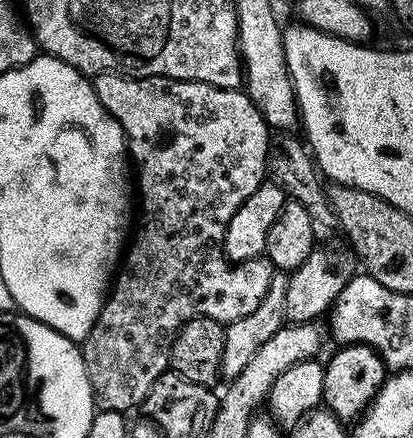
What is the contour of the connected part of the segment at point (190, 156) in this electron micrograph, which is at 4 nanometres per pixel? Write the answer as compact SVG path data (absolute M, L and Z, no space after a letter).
M110 71L105 73L96 73L93 77L95 94L97 99L101 99L101 107L117 119L117 123L123 128L123 135L127 138L127 152L130 160L133 162L133 169L139 172L139 181L137 177L137 197L143 200L143 214L138 214L137 228L130 238L129 244L125 249L125 260L114 278L113 284L108 292L106 301L103 302L97 323L89 331L89 335L81 343L81 352L83 362L89 375L91 390L95 396L96 406L102 411L113 411L114 413L126 414L127 409L142 406L145 395L149 395L149 387L157 383L157 379L165 372L168 372L171 364L171 344L177 335L177 331L194 317L208 317L217 319L224 323L230 323L241 319L245 315L253 315L257 307L265 299L269 291L271 281L277 275L277 270L266 256L254 257L252 261L228 261L226 253L223 252L223 240L229 219L257 191L257 187L263 184L268 176L267 152L271 150L272 130L269 128L267 120L257 111L257 107L247 98L246 92L239 89L222 89L213 87L205 83L196 81L178 81L168 77L121 77L118 73Z

